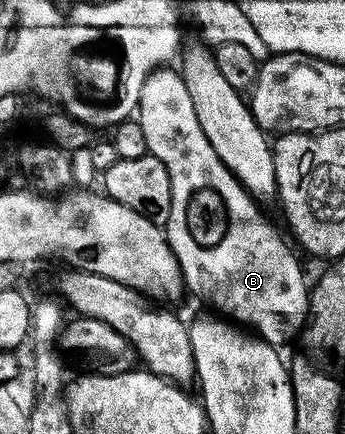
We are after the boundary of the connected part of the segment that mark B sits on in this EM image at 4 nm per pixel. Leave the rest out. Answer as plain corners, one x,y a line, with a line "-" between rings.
169,69
151,71
140,80
135,95
135,118
143,129
148,154
159,157
169,174
171,201
164,220
165,227
163,223
163,234
181,266
184,286
188,290
190,287
211,306
218,307
222,316
232,317
238,324
246,323
247,326
254,327
257,330
254,332
266,343
281,345
284,339
291,338
293,334
294,338
307,322
310,288
307,283
305,287
305,275
301,272
296,257
289,252
288,245
261,216
262,208
219,161
215,149
211,149
199,125
199,117
195,113
191,93
187,93
185,80
176,70
165,70

